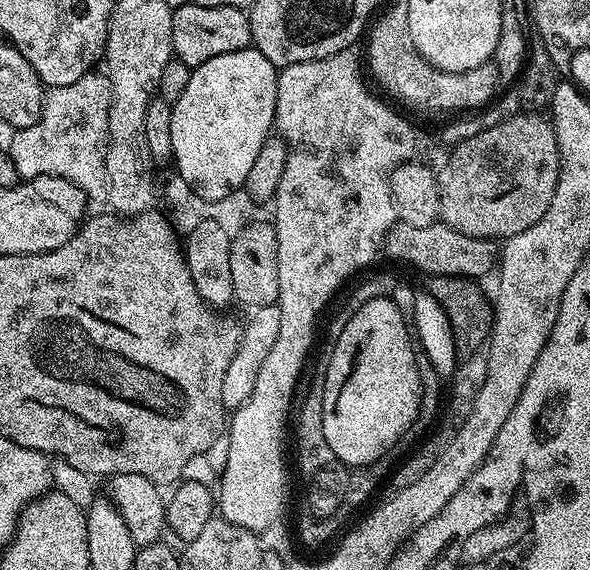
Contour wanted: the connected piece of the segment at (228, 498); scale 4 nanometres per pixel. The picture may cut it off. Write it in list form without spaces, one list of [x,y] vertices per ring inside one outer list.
[[[354,50],[338,51],[324,59],[314,59],[304,63],[294,63],[279,71],[277,81],[277,105],[275,106],[274,130],[287,143],[287,160],[285,161],[285,173],[281,173],[281,185],[277,185],[277,193],[273,200],[275,206],[275,219],[273,226],[277,237],[277,277],[279,278],[278,308],[281,313],[281,329],[277,332],[277,342],[273,349],[269,349],[269,357],[265,357],[265,365],[261,365],[261,373],[257,373],[257,381],[253,384],[253,393],[249,393],[249,401],[245,405],[234,408],[229,426],[225,434],[228,437],[228,460],[217,479],[217,511],[224,519],[228,519],[233,525],[237,525],[246,531],[256,533],[265,532],[266,526],[279,512],[283,496],[283,470],[280,462],[279,444],[282,435],[283,414],[286,411],[287,400],[297,395],[295,386],[299,383],[299,374],[303,371],[303,362],[312,354],[311,342],[315,339],[315,322],[323,311],[323,306],[335,295],[335,290],[350,277],[354,271],[367,267],[375,259],[375,254],[384,246],[387,233],[397,222],[395,200],[391,198],[391,175],[402,163],[410,163],[416,158],[419,151],[419,139],[415,131],[394,111],[386,107],[377,96],[371,95],[369,88],[363,84],[363,71],[359,68],[359,59],[354,55]]]

